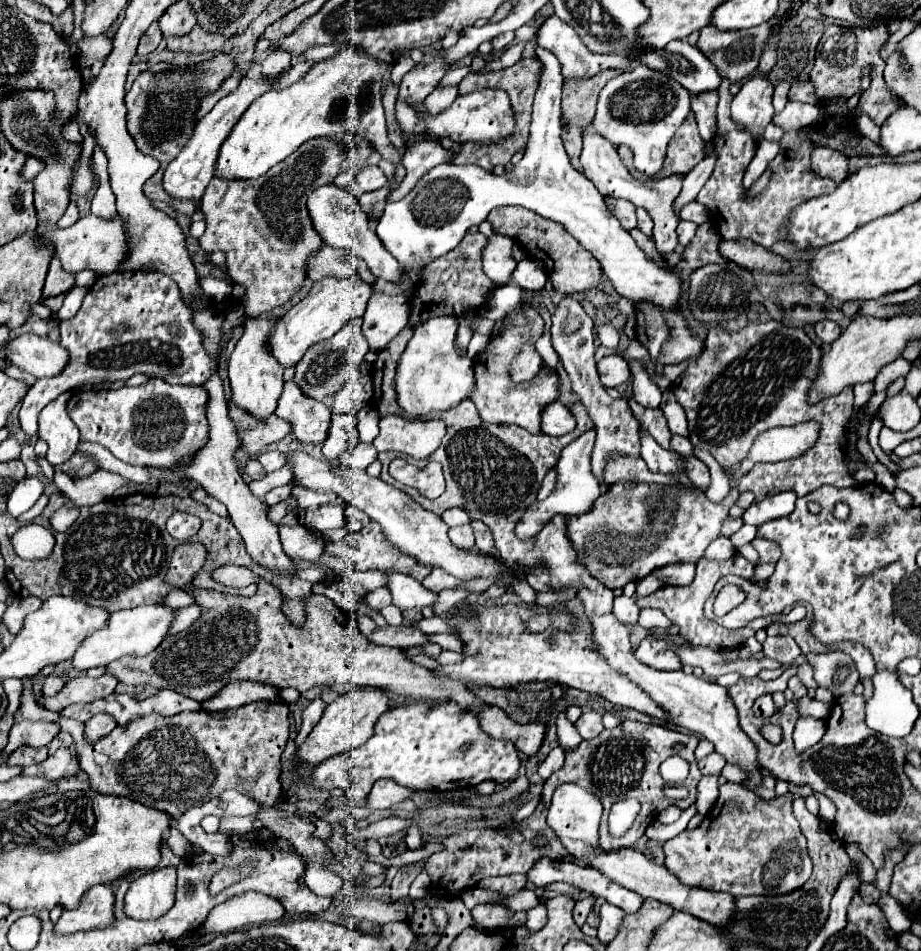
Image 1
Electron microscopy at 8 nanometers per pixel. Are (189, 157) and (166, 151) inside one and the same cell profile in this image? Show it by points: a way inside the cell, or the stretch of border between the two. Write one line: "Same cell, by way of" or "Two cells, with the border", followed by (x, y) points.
Two cells, with the border (198, 120), (194, 135), (186, 146), (182, 148), (178, 157), (170, 162), (168, 169), (164, 172), (163, 185), (168, 194), (199, 203)

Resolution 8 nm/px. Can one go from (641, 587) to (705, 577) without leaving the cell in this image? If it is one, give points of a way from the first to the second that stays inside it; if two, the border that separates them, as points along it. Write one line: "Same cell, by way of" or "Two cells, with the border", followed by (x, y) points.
Two cells, with the border (650, 595), (653, 594), (656, 590), (662, 589), (667, 585), (670, 585), (671, 587), (682, 587), (691, 584), (694, 581), (695, 576), (695, 563)

